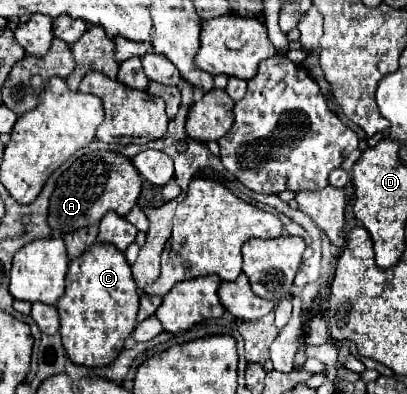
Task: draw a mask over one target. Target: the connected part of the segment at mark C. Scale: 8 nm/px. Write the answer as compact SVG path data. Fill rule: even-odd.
M95 242L87 252L83 252L83 256L71 260L67 290L57 302L63 346L69 360L87 368L109 366L123 350L125 338L137 326L135 316L139 298L131 266L115 246Z

